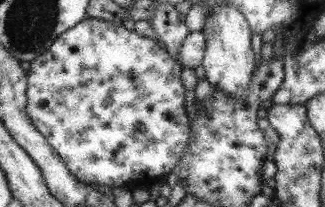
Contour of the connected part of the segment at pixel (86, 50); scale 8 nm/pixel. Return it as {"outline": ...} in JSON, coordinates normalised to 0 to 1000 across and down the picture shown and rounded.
{"outline":[[[258,77],[249,97],[228,130],[185,159],[129,266],[117,266],[89,300],[89,333],[80,348],[77,464],[83,483],[77,541],[98,604],[191,763],[203,816],[252,884],[274,894],[305,884],[308,894],[332,894],[338,908],[369,908],[382,884],[394,884],[406,908],[415,899],[455,903],[468,884],[486,879],[508,845],[523,855],[585,667],[582,585],[572,565],[572,531],[566,531],[569,435],[554,401],[560,319],[551,314],[548,295],[529,285],[508,242],[489,232],[480,203],[449,174],[431,174],[412,150],[394,150],[394,140],[369,130],[369,121],[271,77]]]}

